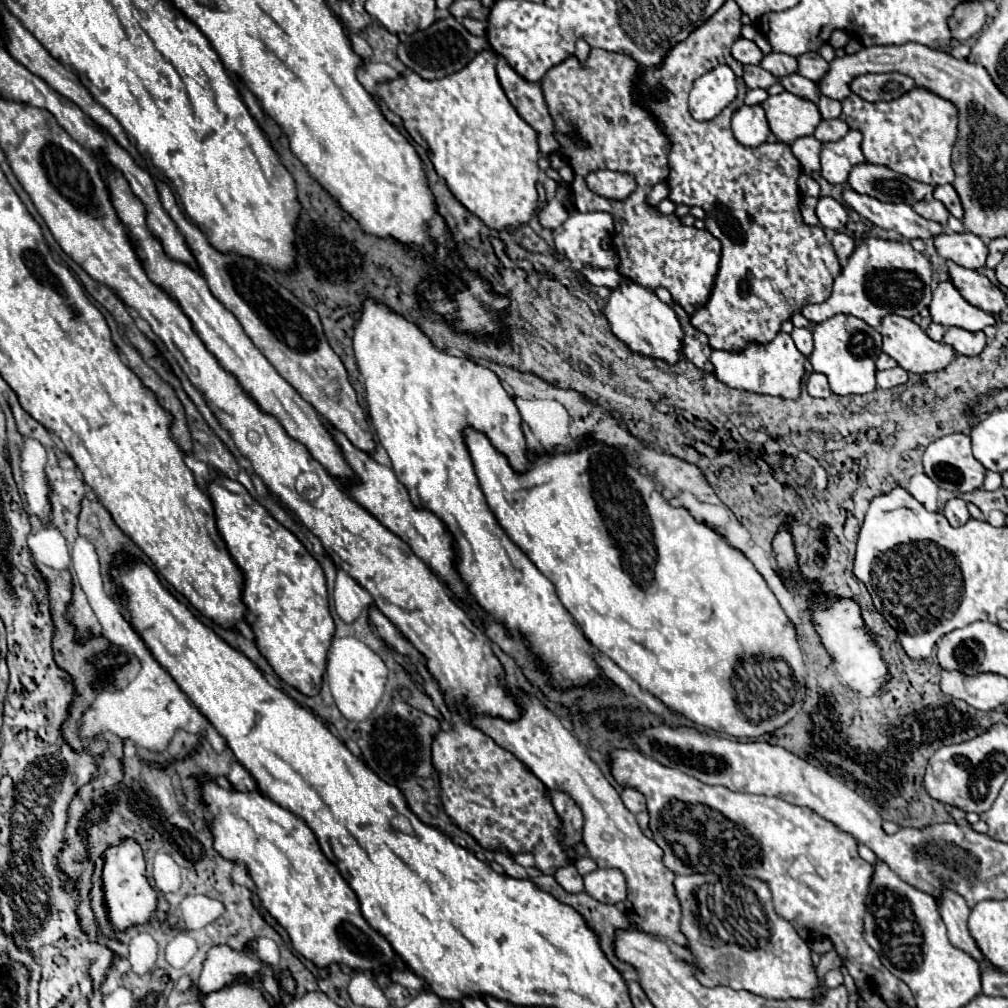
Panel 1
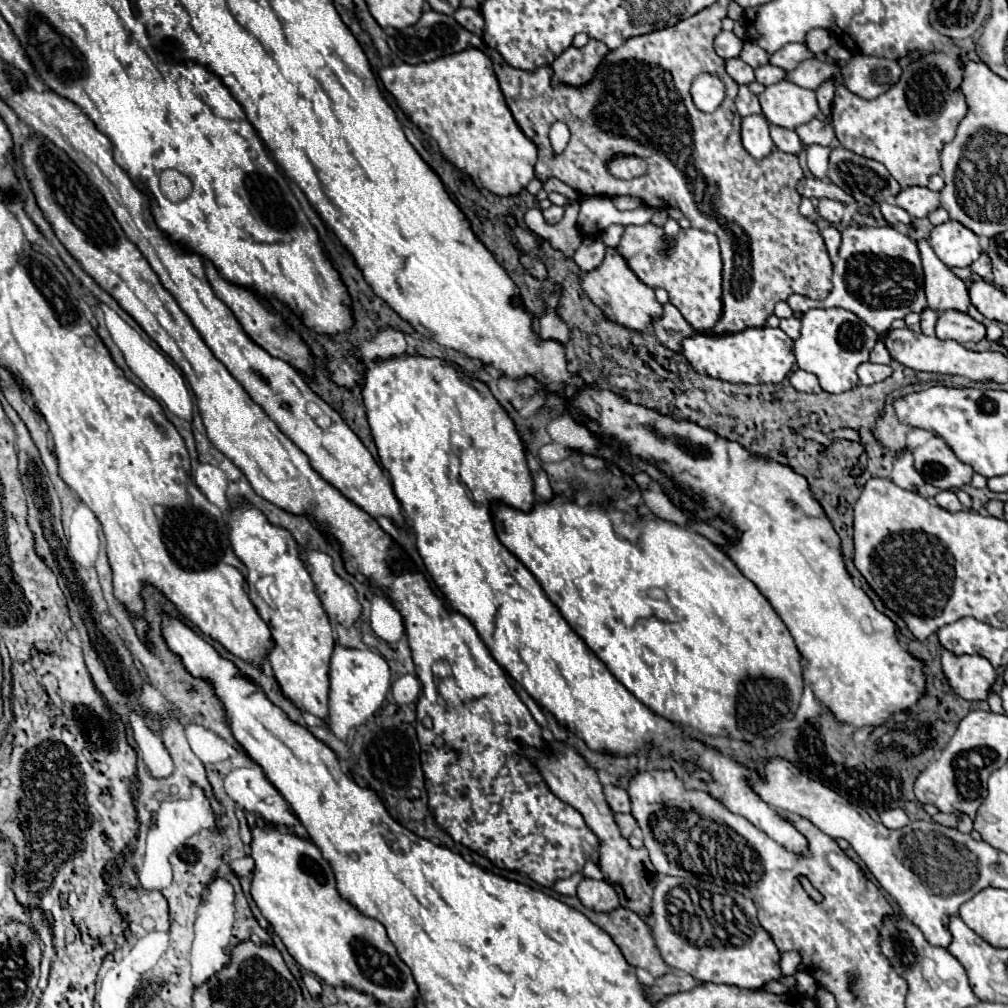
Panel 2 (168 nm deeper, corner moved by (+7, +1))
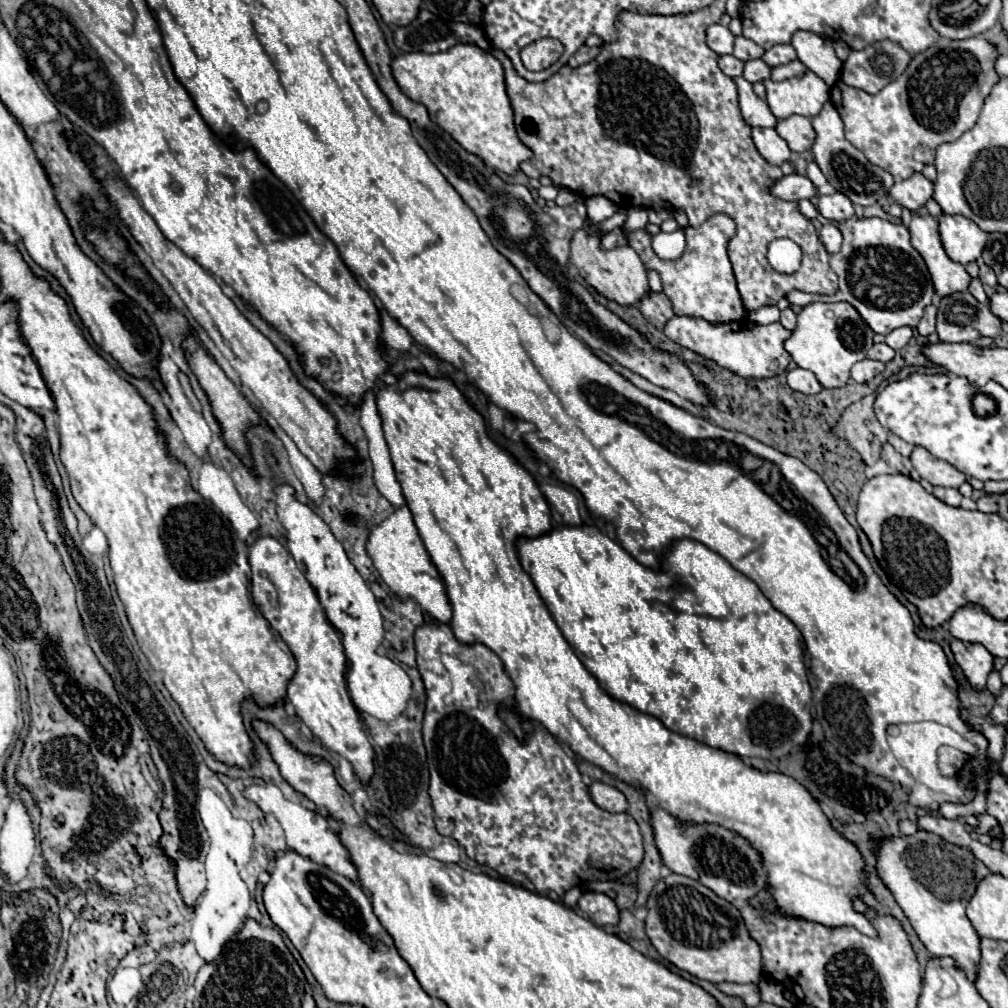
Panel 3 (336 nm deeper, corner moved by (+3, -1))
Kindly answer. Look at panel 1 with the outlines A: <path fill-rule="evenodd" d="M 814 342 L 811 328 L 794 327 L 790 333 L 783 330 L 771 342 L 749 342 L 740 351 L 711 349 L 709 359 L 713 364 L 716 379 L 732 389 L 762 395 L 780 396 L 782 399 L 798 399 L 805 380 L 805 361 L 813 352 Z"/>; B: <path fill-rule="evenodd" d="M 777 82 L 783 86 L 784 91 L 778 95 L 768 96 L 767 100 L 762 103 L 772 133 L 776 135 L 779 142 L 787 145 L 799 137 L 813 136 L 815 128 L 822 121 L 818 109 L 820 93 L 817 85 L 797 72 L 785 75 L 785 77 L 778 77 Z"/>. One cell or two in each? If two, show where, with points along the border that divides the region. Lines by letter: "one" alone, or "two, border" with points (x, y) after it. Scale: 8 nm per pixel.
A: two, border (790, 334), (794, 346), (806, 358)
B: two, border (784, 90), (808, 98), (817, 104)

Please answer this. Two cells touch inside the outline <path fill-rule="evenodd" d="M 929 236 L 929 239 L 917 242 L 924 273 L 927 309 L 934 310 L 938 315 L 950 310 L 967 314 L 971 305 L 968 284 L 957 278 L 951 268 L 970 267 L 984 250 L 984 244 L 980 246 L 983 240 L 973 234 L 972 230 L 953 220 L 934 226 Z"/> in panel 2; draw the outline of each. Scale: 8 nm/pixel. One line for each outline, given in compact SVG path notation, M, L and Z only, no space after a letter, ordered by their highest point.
M953 220L934 226L929 236L930 247L950 269L970 267L984 250L982 238Z
M926 239L919 240L917 245L924 273L927 309L934 310L938 315L950 310L961 312L961 314L967 314L968 307L971 305L968 294L968 284L960 280L960 278L957 278L955 274L952 273L952 269L938 259L938 256L936 256Z

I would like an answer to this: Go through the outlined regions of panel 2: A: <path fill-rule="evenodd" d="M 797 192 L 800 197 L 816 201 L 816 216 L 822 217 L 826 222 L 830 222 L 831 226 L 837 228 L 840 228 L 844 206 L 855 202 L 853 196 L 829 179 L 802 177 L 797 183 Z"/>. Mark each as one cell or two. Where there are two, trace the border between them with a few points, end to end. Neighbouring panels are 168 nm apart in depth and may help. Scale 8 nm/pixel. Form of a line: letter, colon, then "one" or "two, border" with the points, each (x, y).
A: two, border (815, 200), (819, 197), (829, 197), (845, 204)

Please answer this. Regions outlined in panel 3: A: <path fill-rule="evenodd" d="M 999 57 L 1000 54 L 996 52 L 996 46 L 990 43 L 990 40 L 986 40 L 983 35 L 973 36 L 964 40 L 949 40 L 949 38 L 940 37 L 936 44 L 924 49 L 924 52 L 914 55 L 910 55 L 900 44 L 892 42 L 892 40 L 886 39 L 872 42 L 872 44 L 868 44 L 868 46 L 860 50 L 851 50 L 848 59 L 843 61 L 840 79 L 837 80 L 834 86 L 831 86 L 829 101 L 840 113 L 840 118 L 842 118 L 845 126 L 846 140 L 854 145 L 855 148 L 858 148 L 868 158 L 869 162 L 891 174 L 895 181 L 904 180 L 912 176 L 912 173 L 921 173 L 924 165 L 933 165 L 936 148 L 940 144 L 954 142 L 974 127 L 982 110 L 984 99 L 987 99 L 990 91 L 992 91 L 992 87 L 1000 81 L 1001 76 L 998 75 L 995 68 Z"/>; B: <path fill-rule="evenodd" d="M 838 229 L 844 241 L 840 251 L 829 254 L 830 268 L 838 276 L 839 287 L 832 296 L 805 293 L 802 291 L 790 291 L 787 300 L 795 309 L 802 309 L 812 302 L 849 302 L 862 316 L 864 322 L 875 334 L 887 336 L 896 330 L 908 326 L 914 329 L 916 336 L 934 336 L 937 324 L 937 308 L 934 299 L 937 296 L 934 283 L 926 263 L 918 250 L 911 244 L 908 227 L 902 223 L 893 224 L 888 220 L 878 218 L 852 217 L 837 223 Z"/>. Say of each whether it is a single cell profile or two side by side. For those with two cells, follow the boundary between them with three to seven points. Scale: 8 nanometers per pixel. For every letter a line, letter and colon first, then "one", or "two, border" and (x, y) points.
A: two, border (912, 55), (903, 72), (876, 93), (869, 93), (858, 87), (848, 85), (840, 79)
B: two, border (933, 304), (929, 304), (923, 310), (923, 314), (915, 325), (915, 329)

